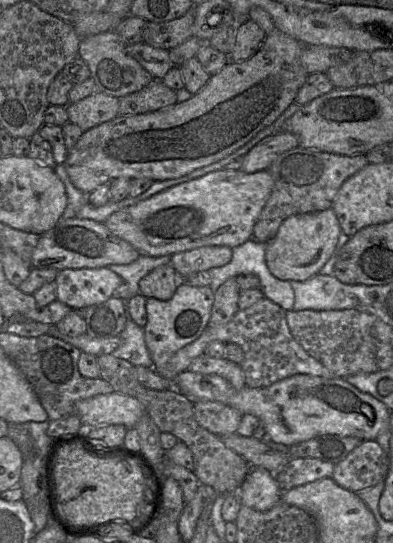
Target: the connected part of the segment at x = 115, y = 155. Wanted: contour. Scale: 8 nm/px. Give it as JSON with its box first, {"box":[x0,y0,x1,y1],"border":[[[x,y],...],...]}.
{"box":[63,28,309,194],"border":[[[275,28],[266,35],[255,55],[245,61],[229,61],[220,71],[211,75],[207,84],[188,100],[144,114],[118,115],[84,131],[68,151],[63,163],[71,183],[81,192],[89,194],[113,179],[149,178],[154,182],[175,179],[223,159],[271,125],[295,101],[309,75],[301,63],[304,46]]]}

